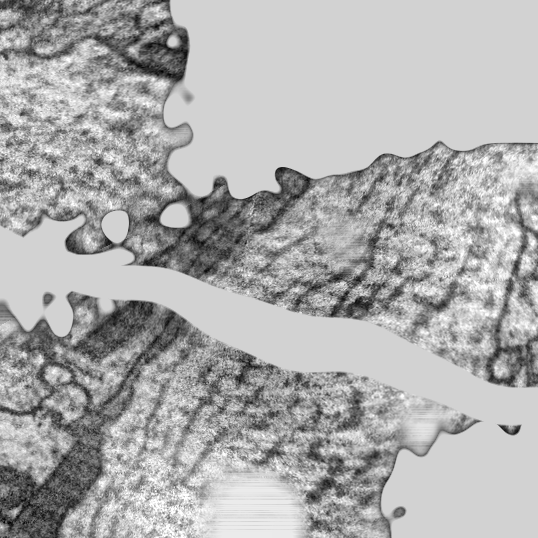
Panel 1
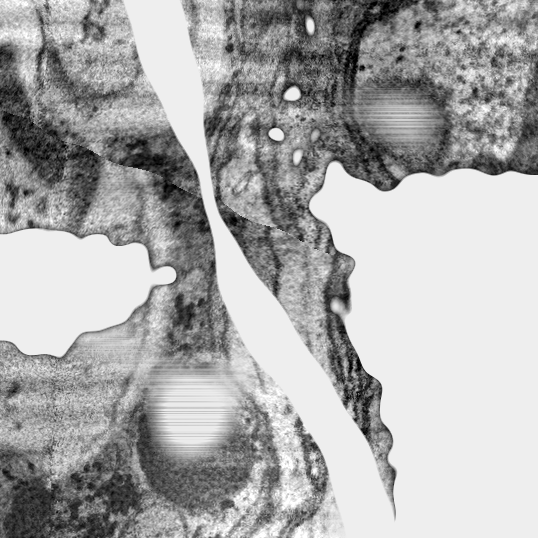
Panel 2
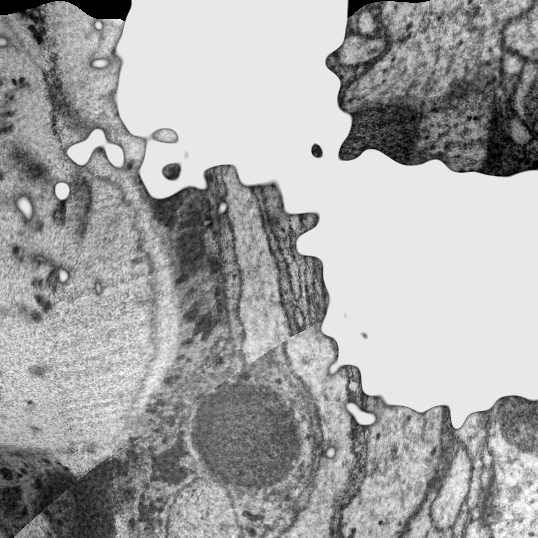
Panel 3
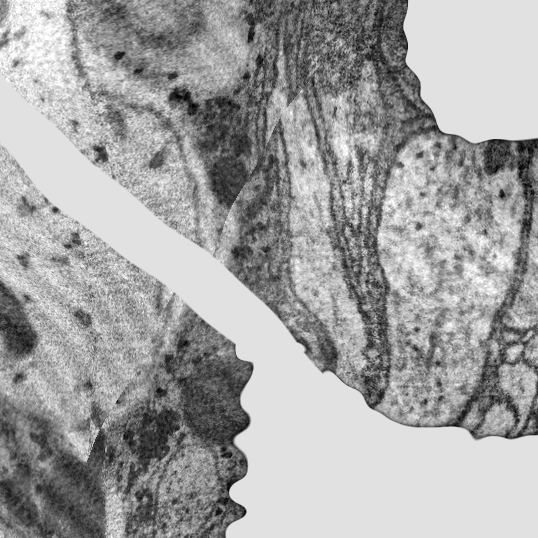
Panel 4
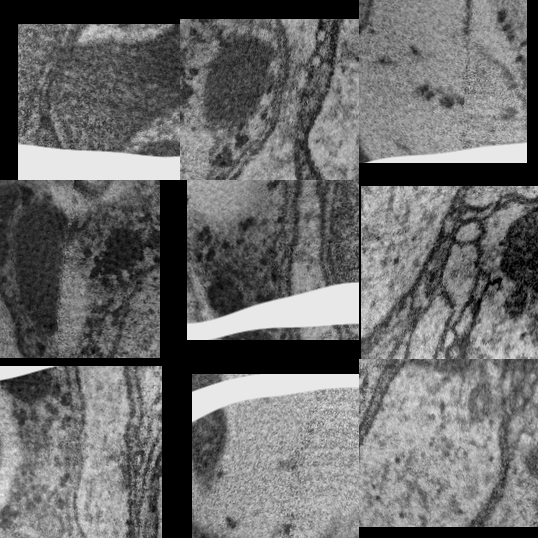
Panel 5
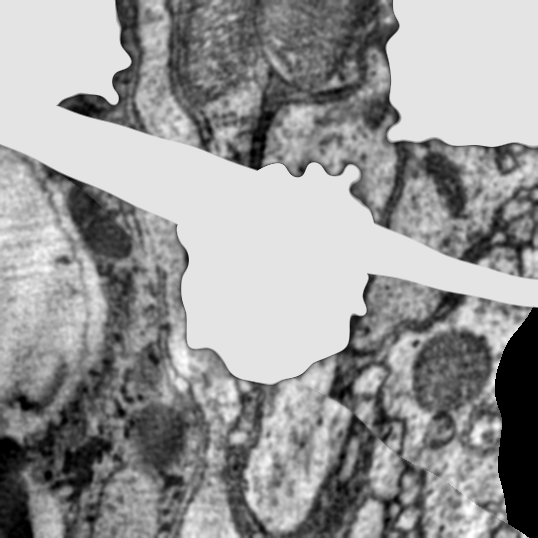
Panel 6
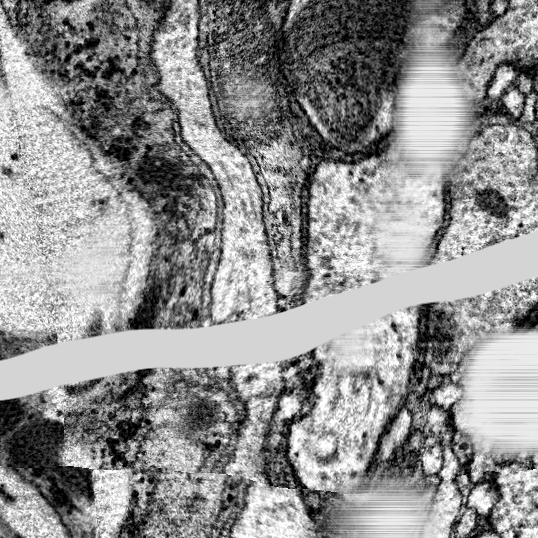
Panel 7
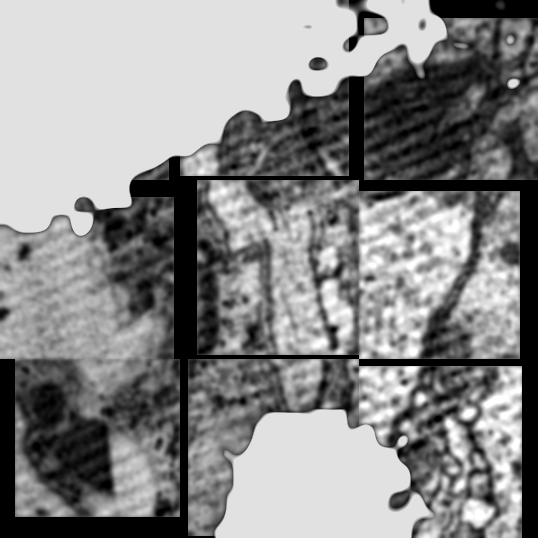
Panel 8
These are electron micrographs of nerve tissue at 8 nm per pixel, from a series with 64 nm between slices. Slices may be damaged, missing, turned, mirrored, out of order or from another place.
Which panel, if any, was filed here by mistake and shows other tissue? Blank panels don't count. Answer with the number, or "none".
1

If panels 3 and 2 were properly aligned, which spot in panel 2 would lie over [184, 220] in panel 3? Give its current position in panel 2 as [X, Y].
[191, 205]

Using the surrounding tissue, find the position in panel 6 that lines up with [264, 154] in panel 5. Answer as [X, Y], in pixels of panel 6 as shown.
[202, 508]

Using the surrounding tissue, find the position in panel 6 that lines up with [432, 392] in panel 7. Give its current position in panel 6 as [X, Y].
[362, 376]

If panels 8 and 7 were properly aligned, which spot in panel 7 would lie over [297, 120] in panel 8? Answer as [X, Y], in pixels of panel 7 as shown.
[277, 67]

